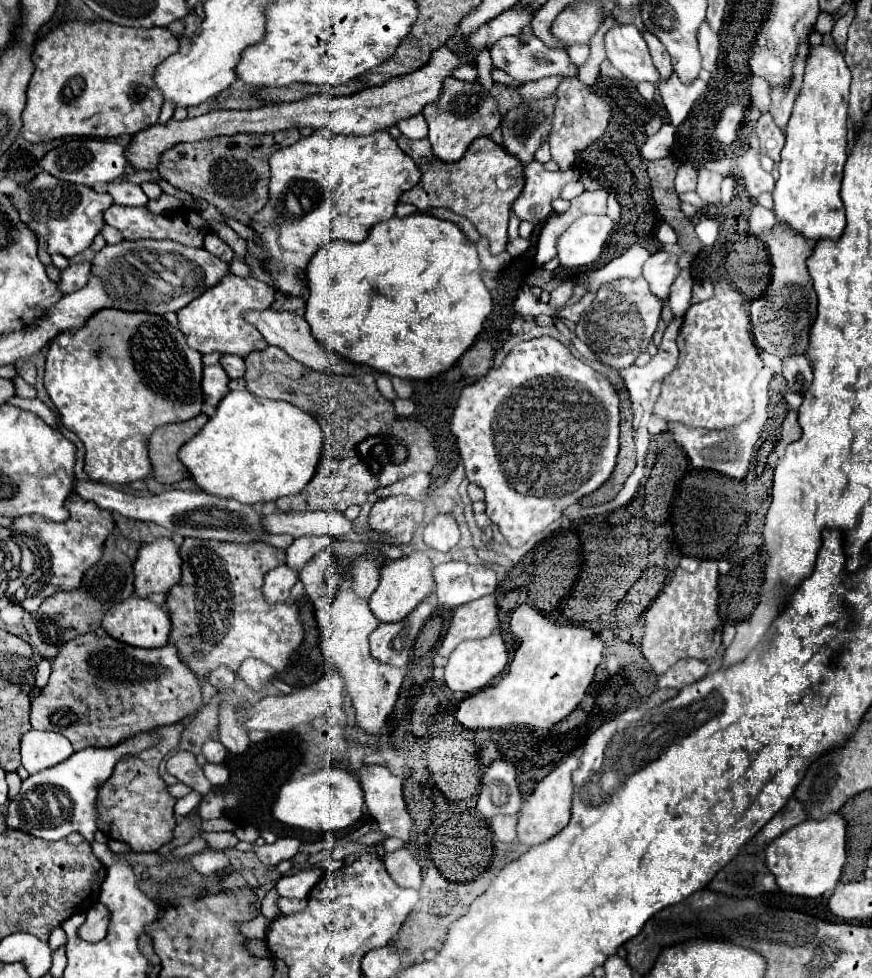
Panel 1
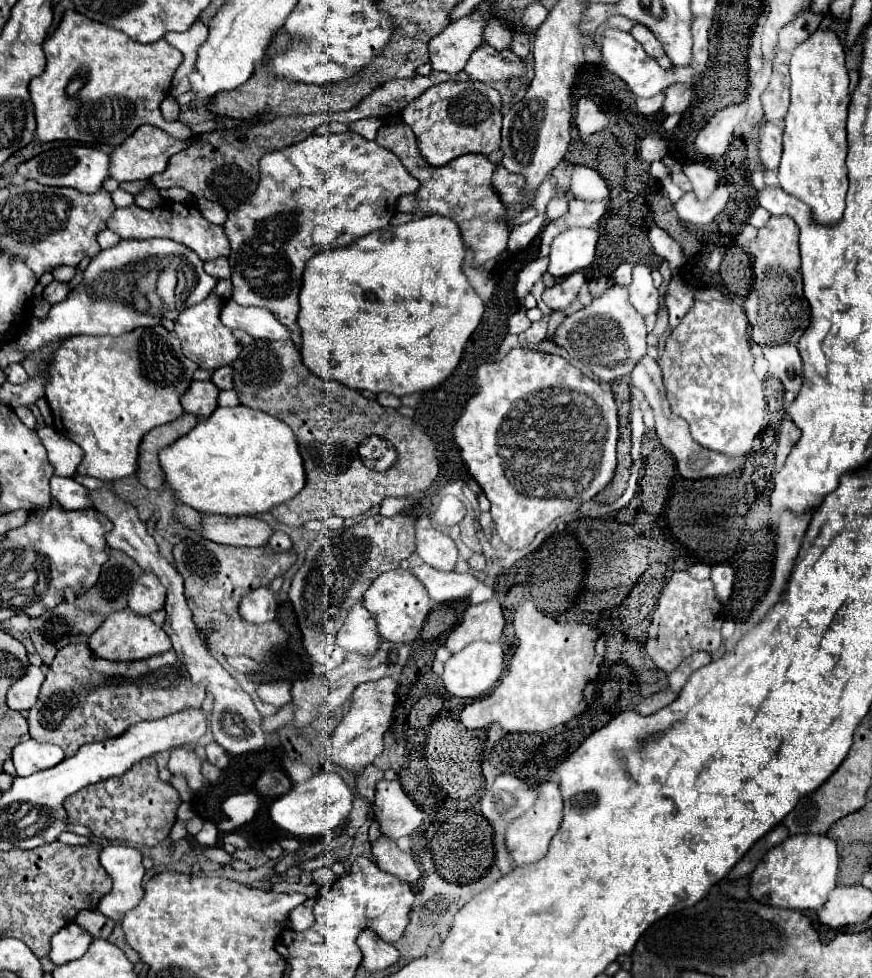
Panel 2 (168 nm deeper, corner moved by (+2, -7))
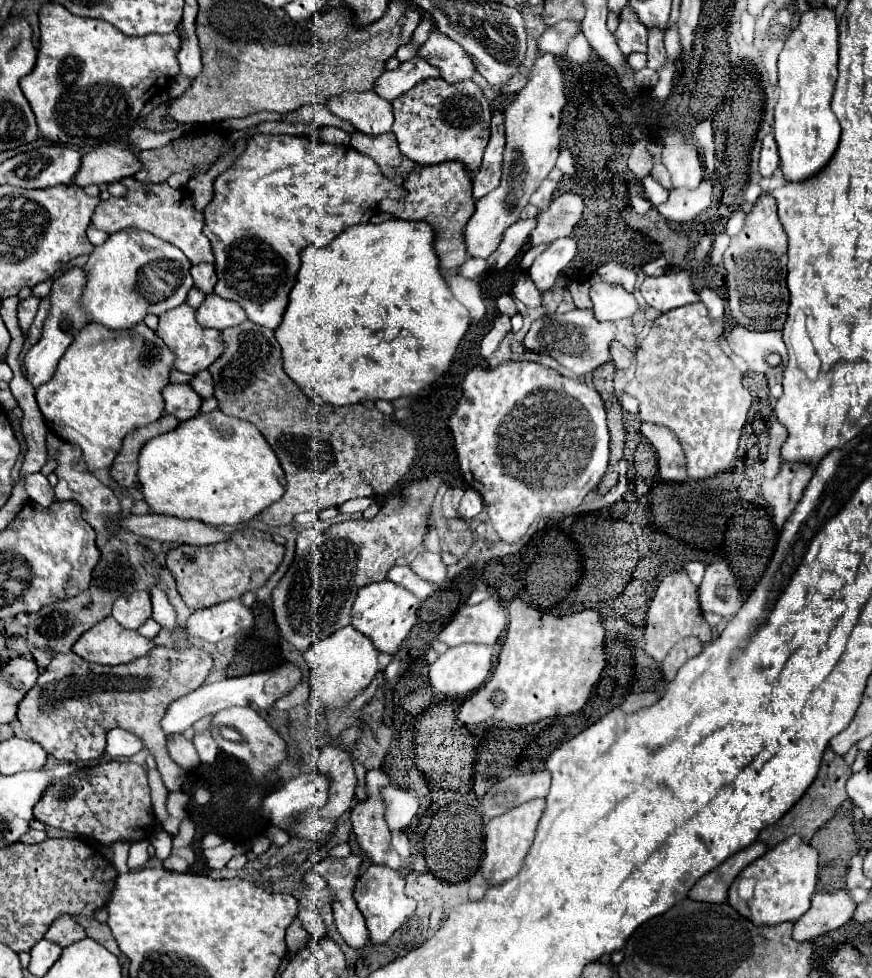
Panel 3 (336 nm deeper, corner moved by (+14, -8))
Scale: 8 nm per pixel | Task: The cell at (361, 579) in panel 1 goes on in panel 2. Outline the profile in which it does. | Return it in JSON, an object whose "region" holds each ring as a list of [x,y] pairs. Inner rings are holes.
{"region":[[[360,599],[350,611],[348,617],[340,629],[338,645],[346,651],[360,651],[368,653],[378,647],[380,635],[376,631],[376,623],[368,609],[364,607],[364,599]]]}

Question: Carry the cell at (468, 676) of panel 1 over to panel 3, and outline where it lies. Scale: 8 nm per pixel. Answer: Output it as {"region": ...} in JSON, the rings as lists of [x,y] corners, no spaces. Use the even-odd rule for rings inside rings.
{"region":[[[460,644],[448,648],[429,667],[430,684],[442,694],[470,694],[478,690],[492,668],[492,648]]]}

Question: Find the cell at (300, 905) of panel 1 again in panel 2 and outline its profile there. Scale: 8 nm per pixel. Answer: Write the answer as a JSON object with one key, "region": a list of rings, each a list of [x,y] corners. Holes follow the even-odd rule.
{"region":[[[308,899],[306,903],[298,905],[298,907],[290,913],[288,921],[290,921],[290,927],[292,927],[292,929],[296,929],[296,931],[306,931],[308,927],[312,927],[312,923],[314,923],[312,905],[314,905],[314,901]]]}

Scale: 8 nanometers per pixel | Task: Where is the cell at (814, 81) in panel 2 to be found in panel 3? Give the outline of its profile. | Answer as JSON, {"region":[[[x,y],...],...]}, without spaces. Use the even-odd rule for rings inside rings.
{"region":[[[810,8],[800,16],[778,58],[780,98],[774,110],[774,136],[782,158],[782,170],[790,182],[806,180],[824,168],[840,142],[840,124],[830,110],[834,82],[838,78],[838,24],[834,8]]]}

